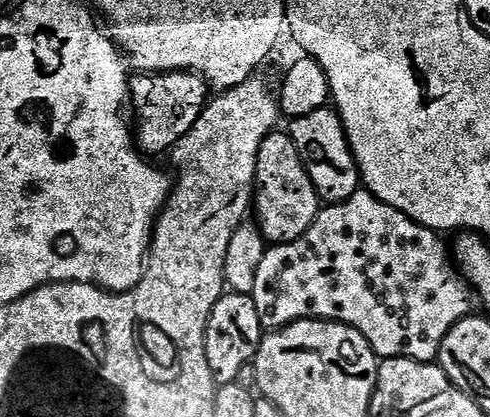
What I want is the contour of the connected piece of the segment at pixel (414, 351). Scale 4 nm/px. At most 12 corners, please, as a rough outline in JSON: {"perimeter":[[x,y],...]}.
{"perimeter":[[359,189],[256,269],[263,328],[346,323],[434,363],[472,288]]}

